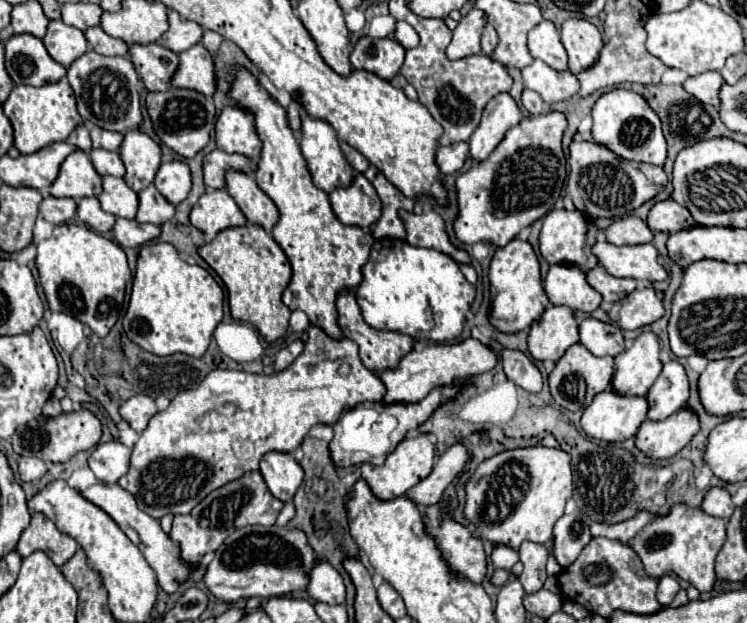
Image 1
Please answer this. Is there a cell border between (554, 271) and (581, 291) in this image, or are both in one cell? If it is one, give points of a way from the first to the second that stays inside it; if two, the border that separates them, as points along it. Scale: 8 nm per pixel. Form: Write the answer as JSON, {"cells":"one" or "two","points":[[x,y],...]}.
{"cells":"one","points":[[579,285]]}

